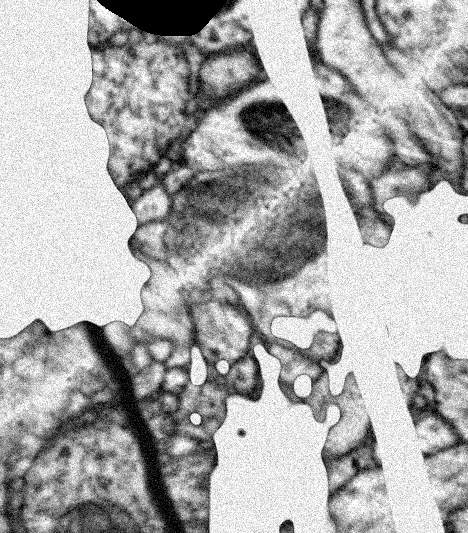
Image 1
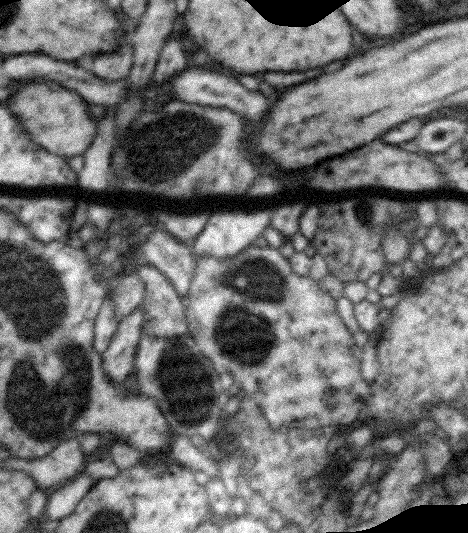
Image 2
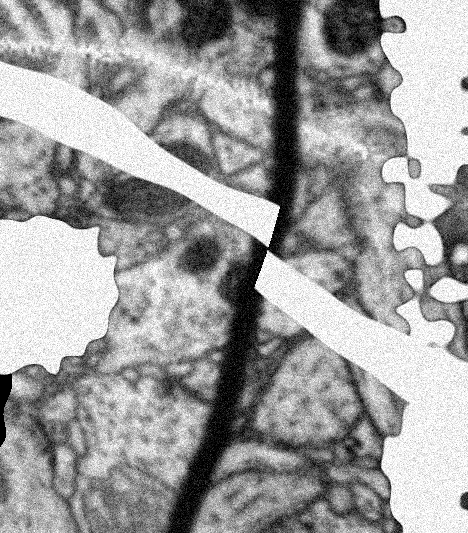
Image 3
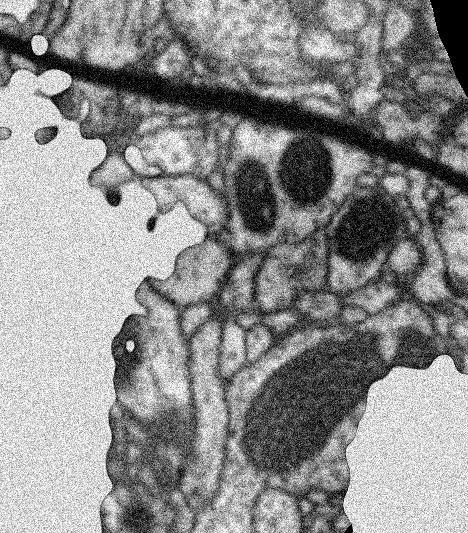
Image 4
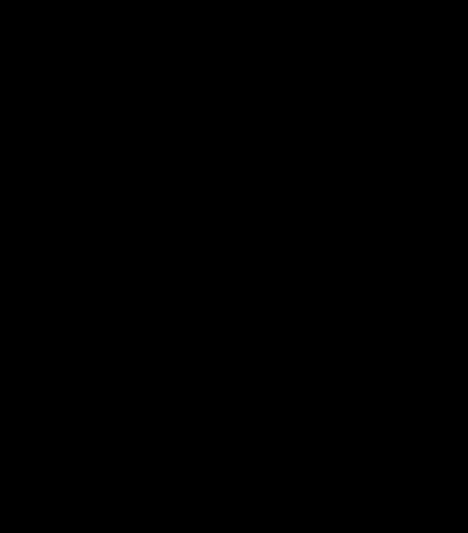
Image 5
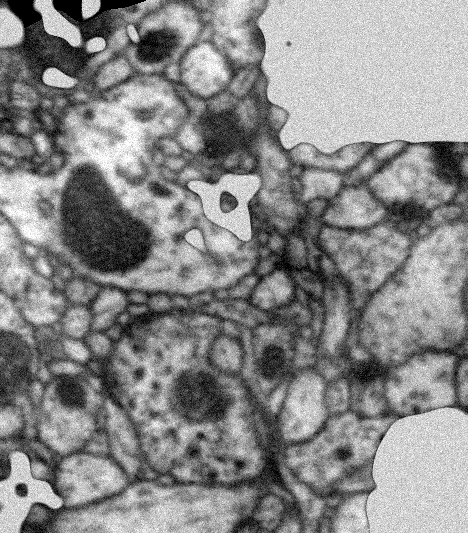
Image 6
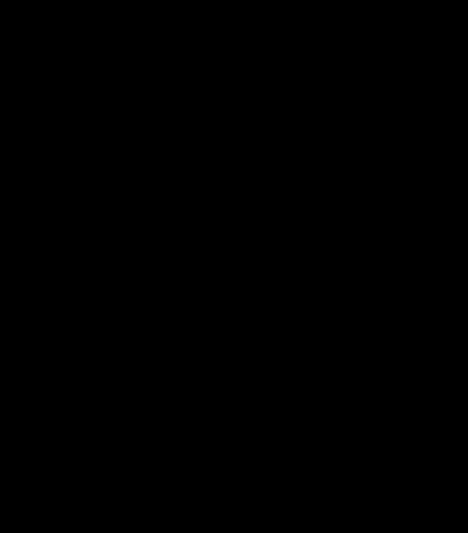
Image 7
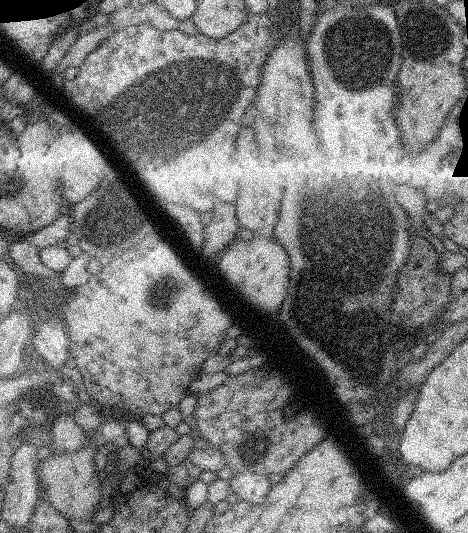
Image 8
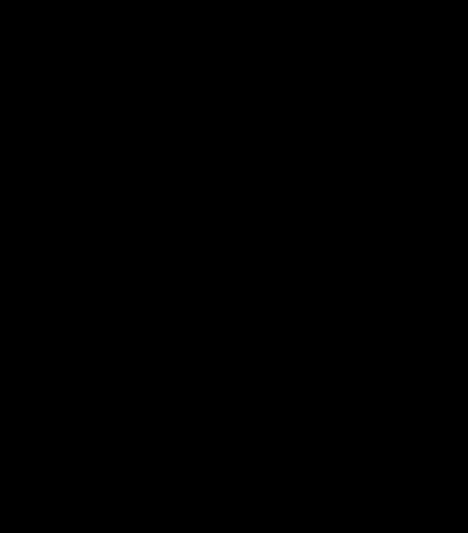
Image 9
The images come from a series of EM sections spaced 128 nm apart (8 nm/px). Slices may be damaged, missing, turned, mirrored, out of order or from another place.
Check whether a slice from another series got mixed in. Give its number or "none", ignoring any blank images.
6

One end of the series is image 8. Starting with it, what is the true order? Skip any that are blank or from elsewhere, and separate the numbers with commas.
8, 4, 2, 3, 1

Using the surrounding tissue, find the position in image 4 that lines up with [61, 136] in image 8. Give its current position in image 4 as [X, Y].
[418, 312]

